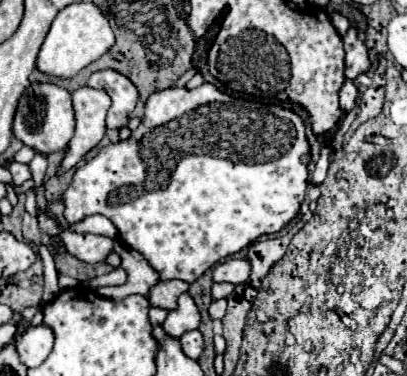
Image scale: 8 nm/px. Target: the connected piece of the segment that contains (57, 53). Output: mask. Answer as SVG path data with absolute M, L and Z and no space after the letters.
M75 2L63 8L53 20L53 26L49 28L49 34L41 46L37 66L47 74L73 78L85 66L107 54L113 44L115 44L115 34L101 8L93 2Z

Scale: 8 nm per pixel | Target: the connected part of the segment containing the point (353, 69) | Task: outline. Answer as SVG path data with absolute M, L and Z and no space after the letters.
M353 26L343 36L343 44L345 44L345 78L353 80L359 74L367 72L371 62L369 62L369 56L367 56L367 48L357 38L357 30Z

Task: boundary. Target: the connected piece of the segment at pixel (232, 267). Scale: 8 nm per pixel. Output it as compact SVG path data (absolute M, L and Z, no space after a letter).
M231 258L219 264L213 272L213 282L231 282L231 284L241 284L247 282L251 274L251 262L247 258Z

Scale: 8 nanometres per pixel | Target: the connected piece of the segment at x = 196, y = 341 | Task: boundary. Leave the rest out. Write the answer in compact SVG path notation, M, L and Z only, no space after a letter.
M191 330L189 334L183 334L179 340L181 340L183 352L185 352L187 356L195 356L195 360L201 358L205 344L203 344L203 336L201 336L199 330Z

